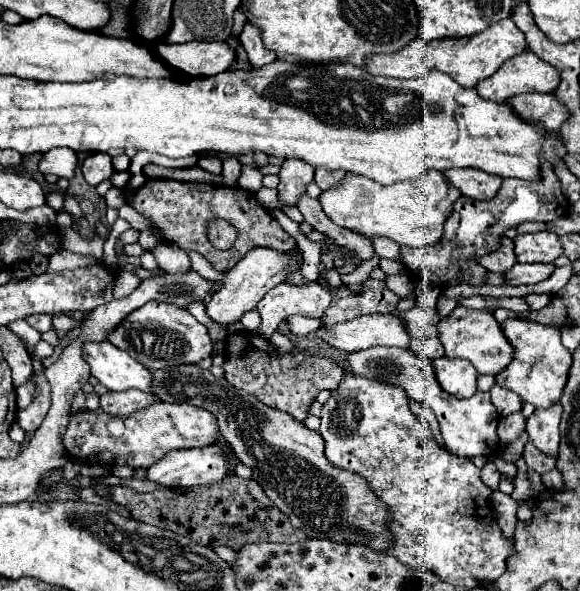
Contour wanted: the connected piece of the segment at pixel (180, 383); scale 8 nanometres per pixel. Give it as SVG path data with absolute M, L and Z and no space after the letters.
M195 364L155 370L153 392L163 402L189 402L213 412L217 416L221 436L231 446L239 462L253 470L253 480L259 482L271 502L275 502L275 506L289 516L291 524L303 530L309 538L327 538L339 544L361 544L375 552L383 552L387 550L387 546L391 546L391 532L387 526L387 518L391 518L391 512L387 512L387 506L383 506L383 502L375 498L375 492L367 486L367 482L363 482L363 478L351 474L349 470L339 470L327 462L325 444L319 432L309 430L305 424L291 418L291 414L259 402L255 396L227 384L225 378L215 378L209 370L201 370Z

